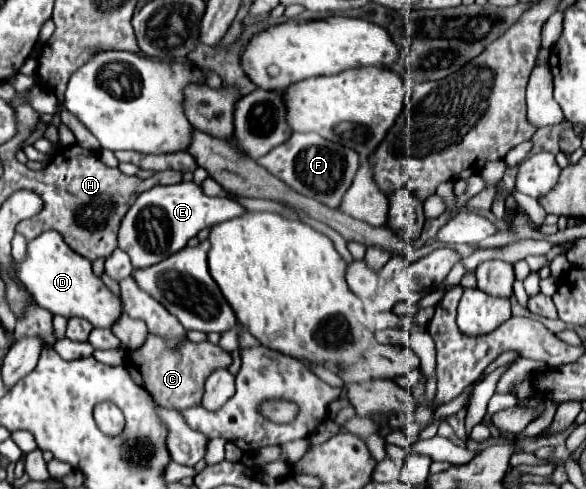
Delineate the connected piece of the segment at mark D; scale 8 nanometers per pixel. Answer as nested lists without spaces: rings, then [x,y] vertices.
[[[46,230],[34,240],[28,240],[26,258],[16,264],[16,276],[36,304],[52,314],[60,314],[64,318],[80,316],[96,328],[112,328],[118,314],[122,314],[120,298],[110,294],[100,278],[94,276],[92,262],[70,250],[56,230]]]

